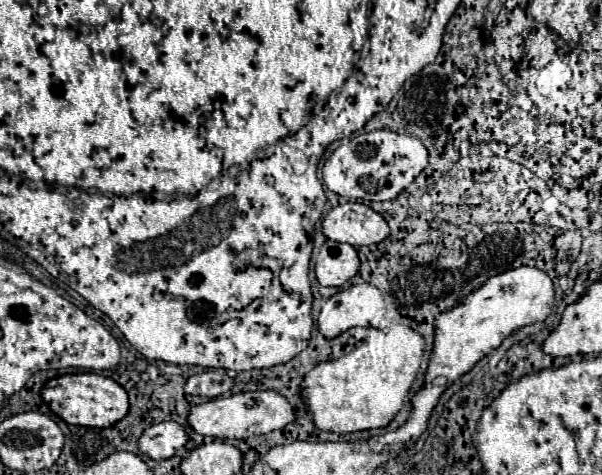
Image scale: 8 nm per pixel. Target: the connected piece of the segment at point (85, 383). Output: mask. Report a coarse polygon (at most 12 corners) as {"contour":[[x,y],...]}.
{"contour":[[95,372],[41,390],[67,424],[107,428],[129,410],[127,392]]}

